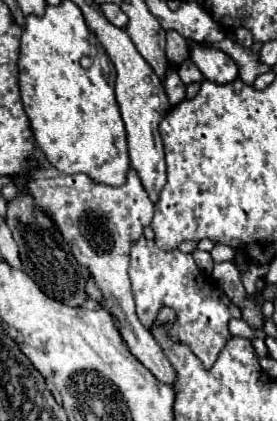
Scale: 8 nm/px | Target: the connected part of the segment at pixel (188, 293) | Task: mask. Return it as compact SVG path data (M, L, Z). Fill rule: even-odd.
M140 239L130 249L130 281L136 301L136 313L146 329L152 327L162 305L176 311L176 323L170 327L168 335L176 341L190 345L194 355L202 361L206 369L212 367L218 353L230 339L228 321L232 317L242 317L240 309L224 295L224 291L212 282L202 271L198 271L192 255L184 255L178 249L162 251L154 241Z

